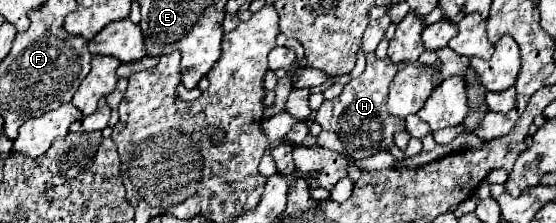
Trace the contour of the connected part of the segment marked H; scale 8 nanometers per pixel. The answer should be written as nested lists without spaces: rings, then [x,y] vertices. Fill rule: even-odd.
[[[369,53],[365,71],[357,79],[349,81],[341,95],[337,95],[331,101],[325,101],[313,115],[313,119],[317,119],[317,123],[321,125],[321,129],[337,133],[345,151],[353,159],[369,159],[383,149],[389,151],[393,147],[393,135],[397,131],[405,131],[405,121],[389,115],[385,107],[387,87],[395,77],[395,69],[397,65],[393,65],[389,57],[377,59],[373,53]]]

